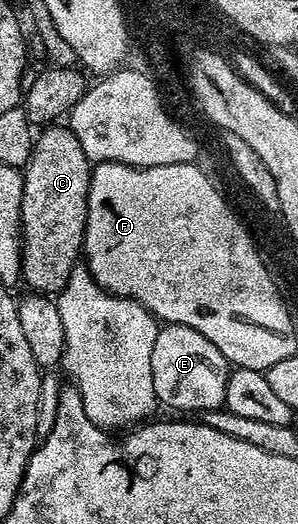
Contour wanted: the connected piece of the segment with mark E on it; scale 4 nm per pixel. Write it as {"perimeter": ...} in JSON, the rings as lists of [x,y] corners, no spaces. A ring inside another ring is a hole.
{"perimeter":[[[164,324],[158,338],[154,338],[150,374],[154,374],[154,394],[163,407],[165,404],[168,408],[177,408],[180,414],[199,414],[224,407],[229,371],[230,365],[222,350],[218,350],[206,334],[190,330],[190,326]]]}

